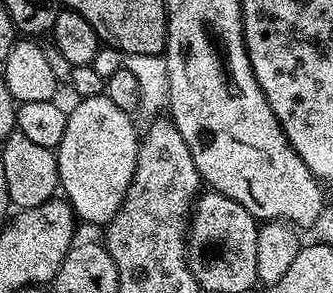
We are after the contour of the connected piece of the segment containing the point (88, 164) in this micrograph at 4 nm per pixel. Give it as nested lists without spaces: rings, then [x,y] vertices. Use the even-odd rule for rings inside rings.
[[[107,94],[82,98],[78,106],[67,113],[67,128],[63,131],[63,140],[57,145],[57,167],[59,168],[60,189],[65,190],[64,197],[73,208],[74,215],[82,223],[90,222],[98,228],[104,227],[119,212],[123,200],[127,196],[127,188],[131,188],[131,180],[135,176],[139,130],[133,127],[131,114],[113,104]]]

